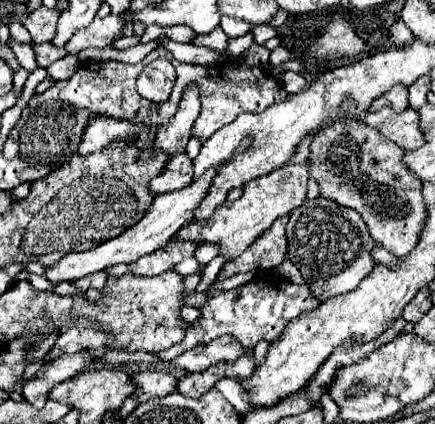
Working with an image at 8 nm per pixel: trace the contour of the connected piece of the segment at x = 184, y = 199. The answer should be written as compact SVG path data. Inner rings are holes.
M209 168L201 178L197 178L189 186L179 188L179 190L171 190L171 192L165 192L165 194L159 194L157 200L153 200L153 208L149 208L149 212L145 212L145 216L133 228L125 230L125 234L121 234L117 238L111 238L105 244L99 244L99 246L95 246L91 250L71 252L69 256L63 256L59 262L55 262L51 266L45 266L43 278L47 278L49 282L57 284L57 282L65 282L65 280L71 280L71 278L81 278L85 274L93 274L93 272L105 270L107 266L115 266L115 264L121 264L121 262L123 264L137 262L141 256L151 254L157 248L163 248L175 236L175 232L193 218L197 206L201 204L201 200L207 196L207 192L211 188L213 176L215 176L215 170Z

